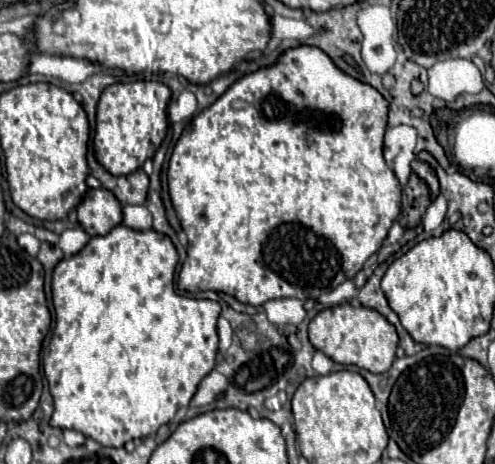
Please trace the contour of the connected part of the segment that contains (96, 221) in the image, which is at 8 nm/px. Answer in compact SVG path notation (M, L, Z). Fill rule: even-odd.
M104 187L88 189L76 211L82 229L90 237L106 235L110 229L122 223L122 205L118 203L116 195Z

